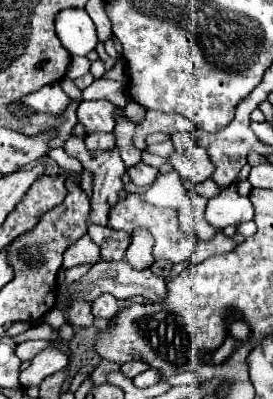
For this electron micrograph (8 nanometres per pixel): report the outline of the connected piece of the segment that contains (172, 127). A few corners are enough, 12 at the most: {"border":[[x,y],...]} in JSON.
{"border":[[146,112],[136,128],[136,148],[152,132],[186,132],[186,116]]}

